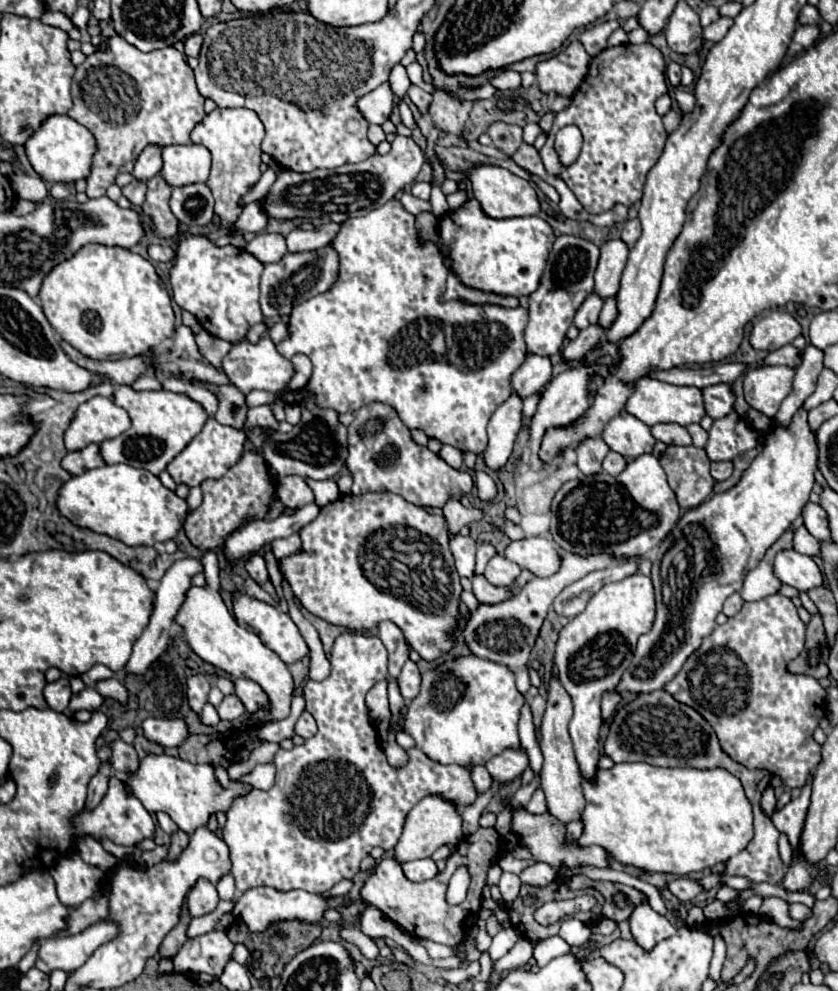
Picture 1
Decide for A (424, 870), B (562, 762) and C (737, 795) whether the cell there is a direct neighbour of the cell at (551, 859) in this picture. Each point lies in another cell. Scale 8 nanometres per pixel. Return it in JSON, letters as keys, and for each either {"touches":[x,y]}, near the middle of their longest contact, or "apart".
{"A":"apart","B":{"touches":[556,817]},"C":{"touches":[598,845]}}

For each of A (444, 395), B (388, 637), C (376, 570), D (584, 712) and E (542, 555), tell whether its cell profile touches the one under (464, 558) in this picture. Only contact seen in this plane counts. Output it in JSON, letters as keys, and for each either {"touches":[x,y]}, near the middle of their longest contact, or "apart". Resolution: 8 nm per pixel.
{"A":"apart","B":"apart","C":{"touches":[453,557]},"D":"apart","E":"apart"}

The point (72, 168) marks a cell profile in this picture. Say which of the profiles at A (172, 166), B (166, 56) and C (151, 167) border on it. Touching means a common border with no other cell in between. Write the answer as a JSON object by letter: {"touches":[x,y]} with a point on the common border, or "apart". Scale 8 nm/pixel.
{"A":"apart","B":{"touches":[93,138]},"C":"apart"}

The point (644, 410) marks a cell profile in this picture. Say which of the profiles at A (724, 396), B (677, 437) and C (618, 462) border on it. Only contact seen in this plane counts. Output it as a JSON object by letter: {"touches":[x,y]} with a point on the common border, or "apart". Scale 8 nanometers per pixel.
{"A":{"touches":[702,400]},"B":{"touches":[668,423]},"C":"apart"}

